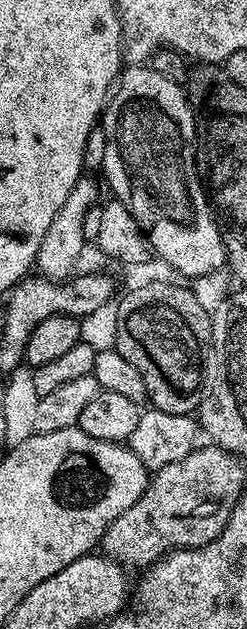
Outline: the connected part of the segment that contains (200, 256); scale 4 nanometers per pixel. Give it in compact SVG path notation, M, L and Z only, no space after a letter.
M126 64L103 110L107 151L101 169L114 198L132 212L147 234L147 245L177 273L185 277L205 277L226 264L225 244L215 210L197 172L197 118L186 90L178 82L159 75L148 64Z

